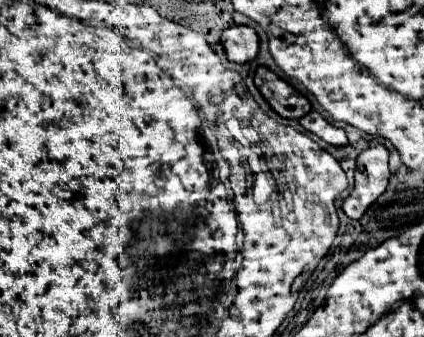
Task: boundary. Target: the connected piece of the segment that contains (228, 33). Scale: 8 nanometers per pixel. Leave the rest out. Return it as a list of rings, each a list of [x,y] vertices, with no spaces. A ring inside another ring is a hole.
[[[237,25],[221,33],[221,45],[227,53],[227,59],[233,63],[253,61],[259,53],[259,39],[251,27]]]

